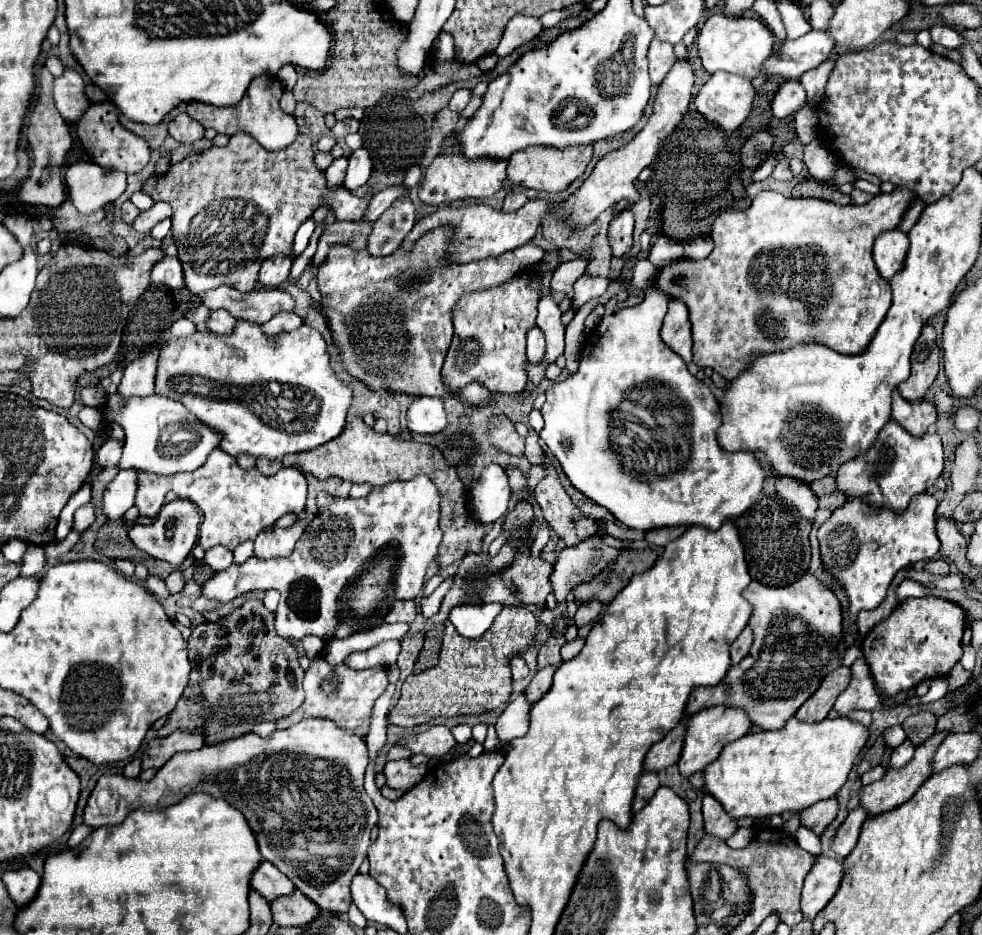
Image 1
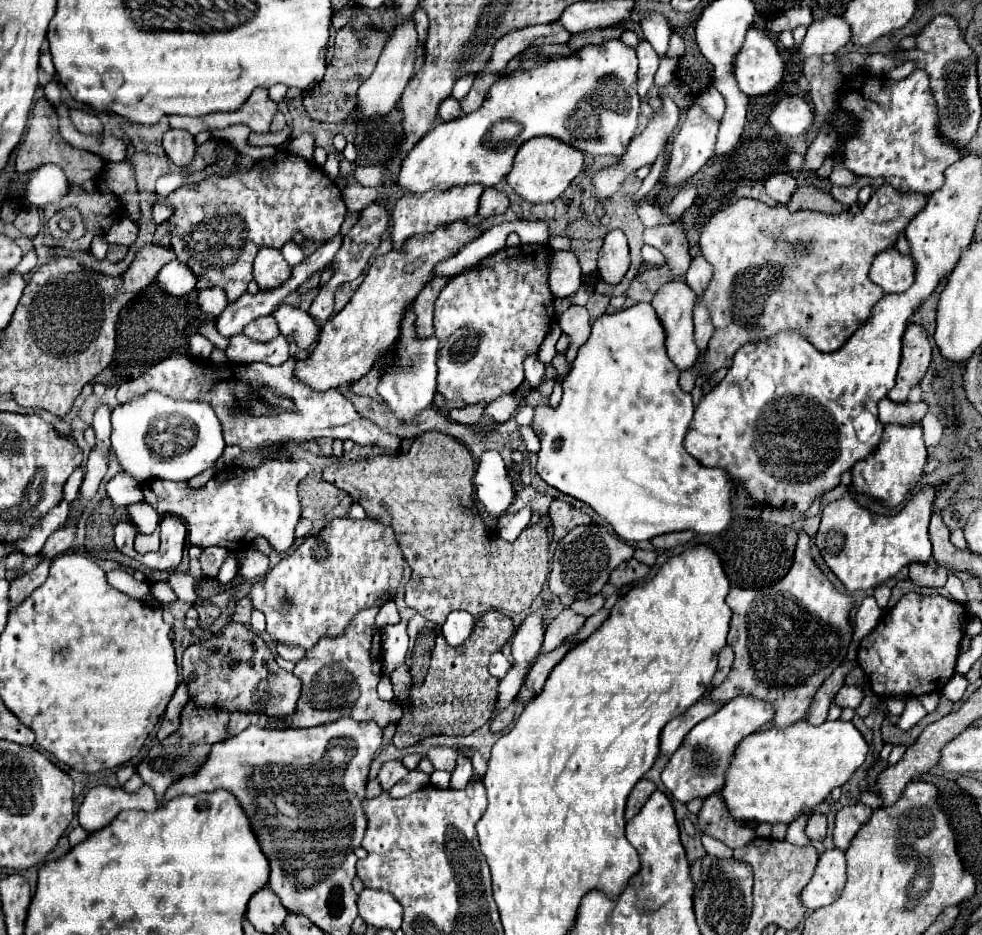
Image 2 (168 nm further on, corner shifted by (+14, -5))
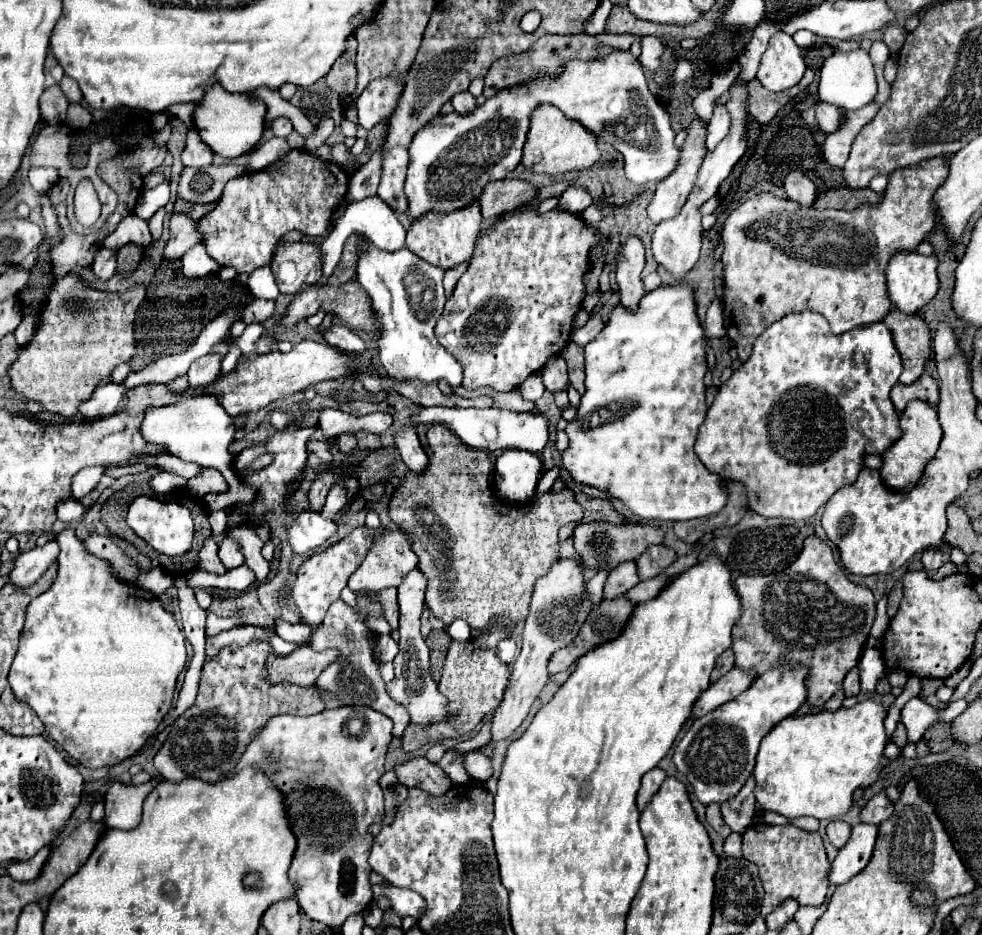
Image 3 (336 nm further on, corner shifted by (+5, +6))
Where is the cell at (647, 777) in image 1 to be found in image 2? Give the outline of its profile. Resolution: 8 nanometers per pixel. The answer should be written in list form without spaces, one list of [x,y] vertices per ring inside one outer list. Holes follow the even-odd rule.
[[[640,779],[636,783],[636,787],[632,789],[632,793],[628,795],[628,803],[626,803],[626,819],[632,819],[640,809],[642,805],[646,803],[646,799],[650,797],[650,793],[656,789],[656,785],[648,779]]]

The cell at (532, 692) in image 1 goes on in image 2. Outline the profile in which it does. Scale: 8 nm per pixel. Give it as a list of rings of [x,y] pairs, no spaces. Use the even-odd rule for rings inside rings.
[[[562,643],[562,645],[560,645],[558,649],[554,649],[552,653],[542,655],[542,657],[534,663],[534,667],[530,669],[530,673],[528,673],[526,681],[524,681],[524,687],[532,689],[532,691],[538,695],[538,693],[542,691],[542,687],[544,687],[544,683],[546,683],[550,671],[554,669],[554,665],[556,665],[570,649],[572,649],[572,647],[570,647],[568,643]]]

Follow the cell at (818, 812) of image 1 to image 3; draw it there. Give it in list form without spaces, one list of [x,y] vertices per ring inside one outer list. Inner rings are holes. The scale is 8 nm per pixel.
[[[835,820],[827,824],[827,838],[835,848],[843,848],[851,836],[851,826],[847,822]]]

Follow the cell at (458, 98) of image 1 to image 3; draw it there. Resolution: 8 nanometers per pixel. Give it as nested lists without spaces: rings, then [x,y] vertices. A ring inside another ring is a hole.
[[[461,92],[461,94],[453,96],[451,102],[453,102],[455,112],[459,112],[459,114],[469,114],[469,112],[473,112],[477,108],[477,98],[473,94],[469,94],[469,92]]]

